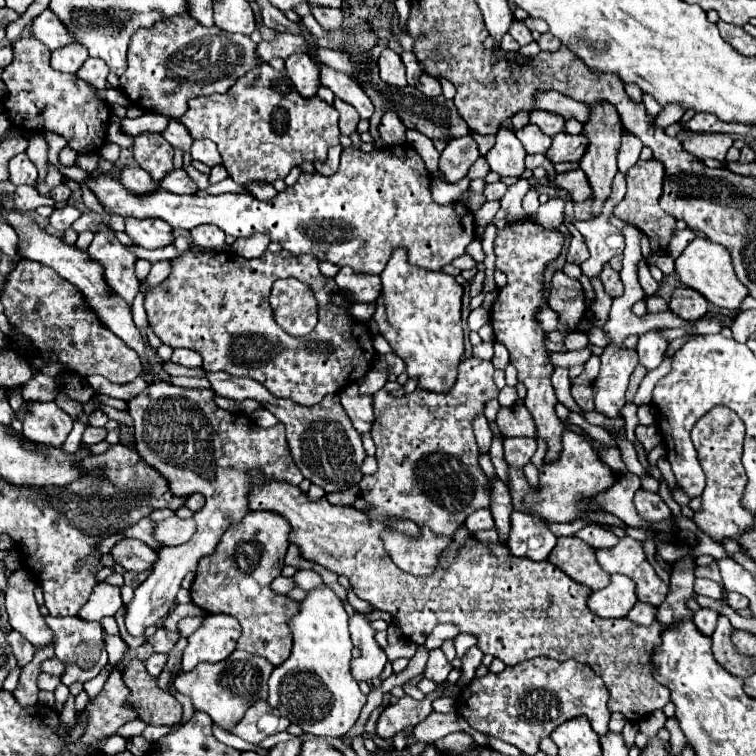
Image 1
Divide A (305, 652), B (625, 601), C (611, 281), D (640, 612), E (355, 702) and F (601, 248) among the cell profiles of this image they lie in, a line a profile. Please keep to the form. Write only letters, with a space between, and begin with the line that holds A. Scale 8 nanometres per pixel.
A E
B
C
D
F

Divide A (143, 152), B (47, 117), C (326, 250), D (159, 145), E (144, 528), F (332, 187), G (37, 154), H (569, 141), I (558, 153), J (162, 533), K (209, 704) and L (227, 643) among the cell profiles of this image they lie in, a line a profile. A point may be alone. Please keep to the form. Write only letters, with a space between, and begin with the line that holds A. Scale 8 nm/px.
A D
B
C F
E
G
H I
J
K
L

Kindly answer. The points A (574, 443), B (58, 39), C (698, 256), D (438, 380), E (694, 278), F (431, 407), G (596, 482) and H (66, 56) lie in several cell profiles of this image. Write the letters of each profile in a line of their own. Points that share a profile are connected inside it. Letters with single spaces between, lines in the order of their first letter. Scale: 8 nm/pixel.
A G
B
C E
D
F
H

